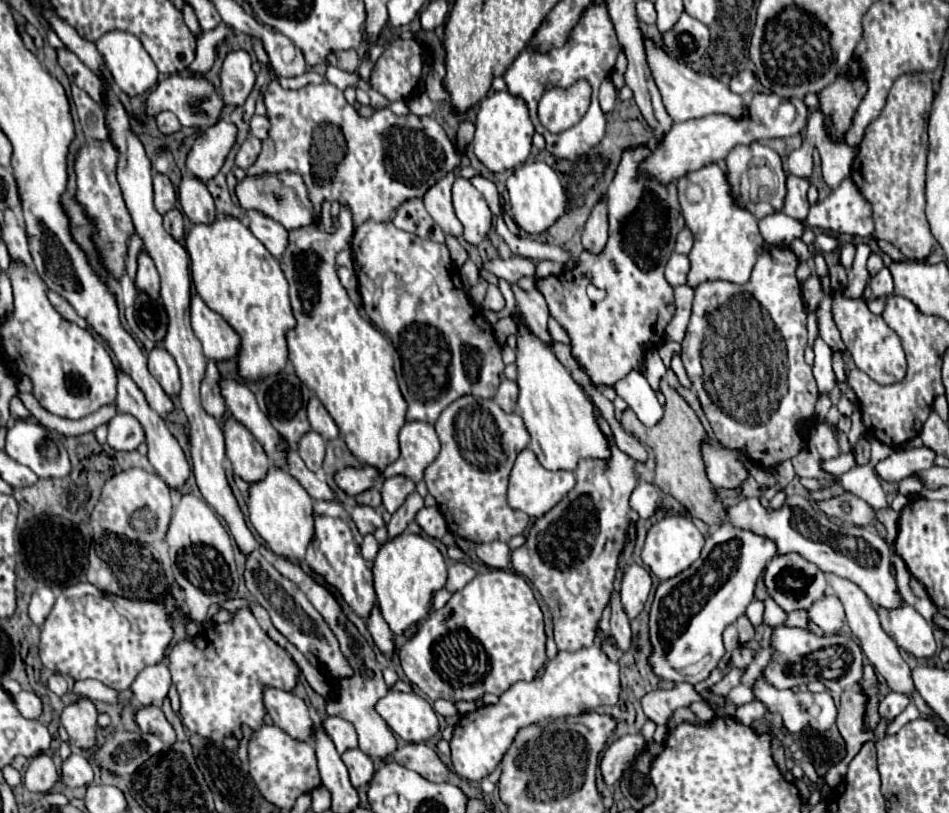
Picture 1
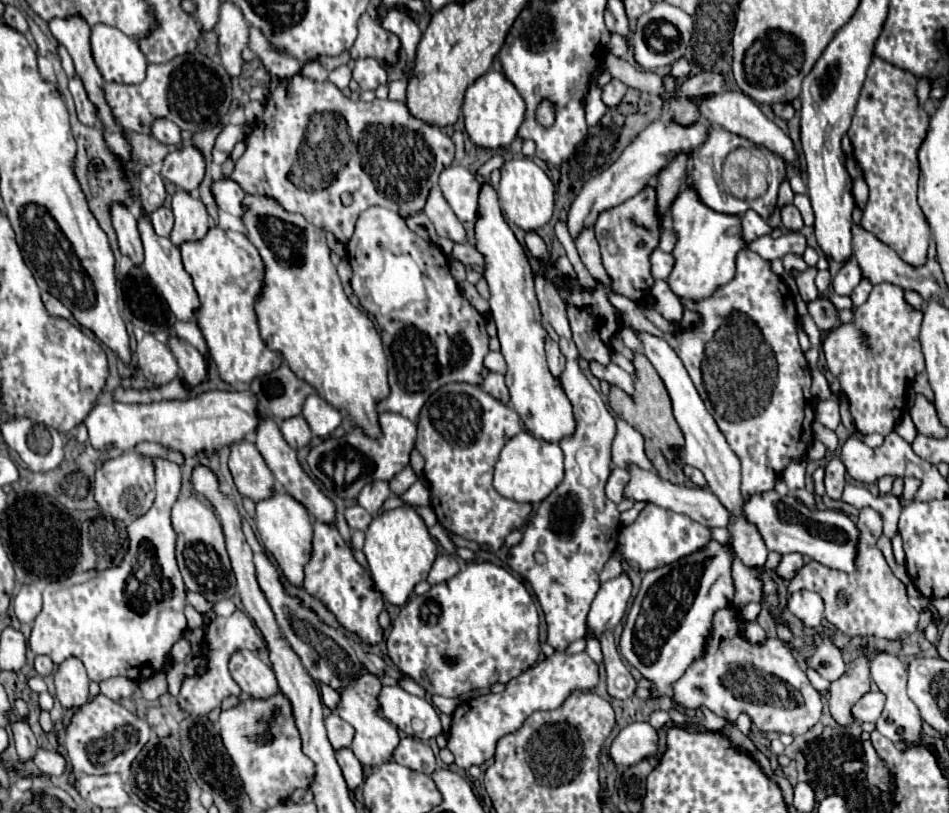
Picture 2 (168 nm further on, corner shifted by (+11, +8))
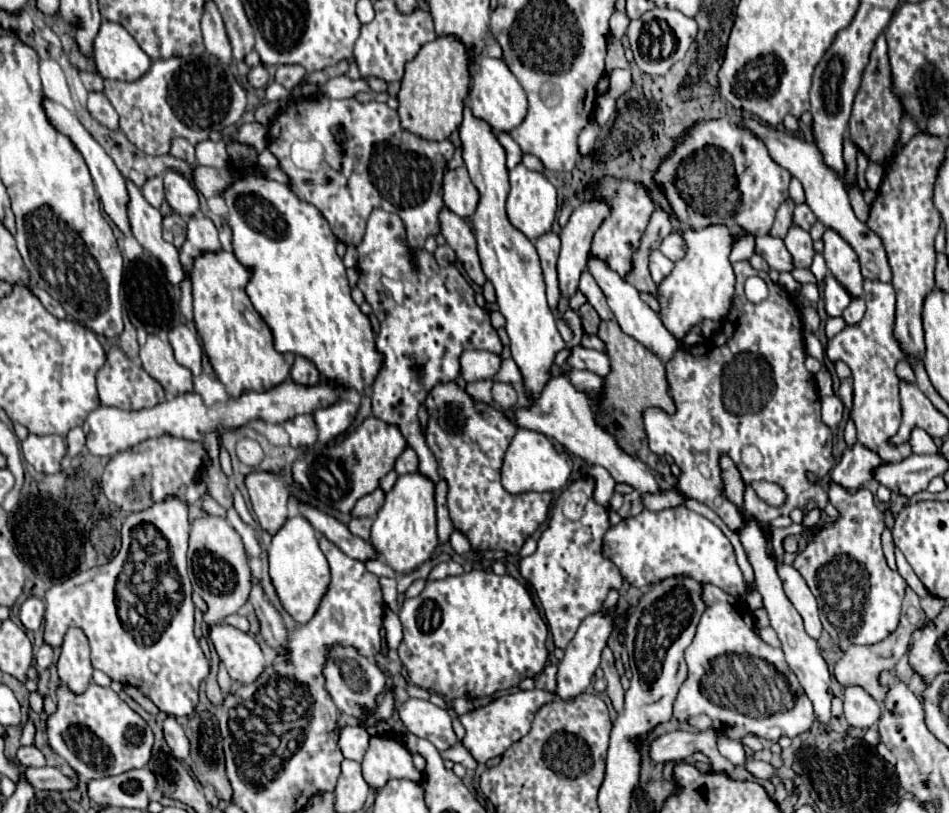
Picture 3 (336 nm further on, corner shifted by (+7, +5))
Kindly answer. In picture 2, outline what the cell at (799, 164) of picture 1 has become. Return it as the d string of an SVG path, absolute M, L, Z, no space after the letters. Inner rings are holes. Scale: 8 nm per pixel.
M785 180L785 182L779 186L779 198L777 198L777 206L781 208L781 206L787 206L787 204L791 204L791 202L793 202L793 190L791 190L789 182Z

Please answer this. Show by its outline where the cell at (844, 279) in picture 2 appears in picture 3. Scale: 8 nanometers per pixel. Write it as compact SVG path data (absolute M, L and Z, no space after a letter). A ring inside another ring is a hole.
M827 273L827 277L825 277L825 293L823 293L823 297L825 297L825 309L827 309L827 313L831 317L841 315L843 309L853 299L851 293L831 273Z

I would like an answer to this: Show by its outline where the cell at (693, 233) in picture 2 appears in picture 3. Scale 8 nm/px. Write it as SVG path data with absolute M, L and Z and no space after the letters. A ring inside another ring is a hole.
M709 225L703 229L685 227L683 239L687 243L687 253L675 263L673 273L659 283L659 303L661 303L661 321L665 327L681 341L681 337L703 319L725 319L731 307L735 275L729 261L731 249L737 241L737 235L727 225Z

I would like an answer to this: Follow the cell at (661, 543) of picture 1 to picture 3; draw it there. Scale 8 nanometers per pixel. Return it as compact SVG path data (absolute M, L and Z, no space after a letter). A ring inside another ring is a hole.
M685 505L669 507L663 511L643 509L637 517L623 519L605 537L605 553L613 557L621 575L633 587L647 587L653 581L665 577L697 577L701 583L711 583L733 597L745 593L745 581L741 583L741 569L735 561L733 545L721 533L721 529L687 509Z

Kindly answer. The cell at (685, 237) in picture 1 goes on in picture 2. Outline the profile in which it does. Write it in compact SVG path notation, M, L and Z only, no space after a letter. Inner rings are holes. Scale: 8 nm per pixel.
M667 226L667 228L661 232L661 238L659 238L659 248L661 248L663 252L673 252L675 242L677 242L677 236L675 236L673 228L669 228L669 226Z

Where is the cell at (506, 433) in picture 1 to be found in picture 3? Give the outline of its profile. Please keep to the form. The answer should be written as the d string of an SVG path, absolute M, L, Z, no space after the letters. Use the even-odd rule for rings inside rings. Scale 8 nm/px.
M455 381L441 383L429 397L425 399L425 409L429 415L425 439L429 449L433 451L437 465L439 465L439 477L447 481L447 507L453 521L453 527L461 531L469 541L471 549L485 551L485 549L497 549L511 555L517 555L523 541L533 535L539 525L547 519L549 505L553 495L551 493L523 493L523 495L511 495L503 489L499 481L499 469L503 463L503 455L517 433L517 425L507 417L507 413L499 407L487 405L483 401L475 401L465 389L461 389Z

